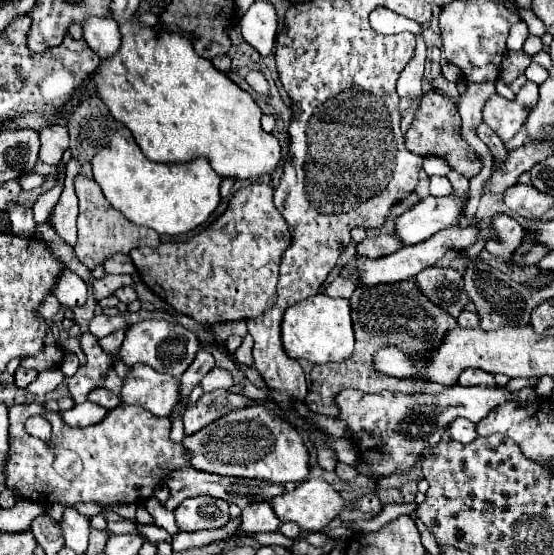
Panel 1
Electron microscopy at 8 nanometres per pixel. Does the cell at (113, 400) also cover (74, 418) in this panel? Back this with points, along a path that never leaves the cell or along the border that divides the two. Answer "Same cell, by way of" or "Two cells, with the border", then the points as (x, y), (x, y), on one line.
Two cells, with the border (87, 400), (91, 401), (92, 403), (97, 403), (98, 405), (104, 407), (104, 409), (109, 410)

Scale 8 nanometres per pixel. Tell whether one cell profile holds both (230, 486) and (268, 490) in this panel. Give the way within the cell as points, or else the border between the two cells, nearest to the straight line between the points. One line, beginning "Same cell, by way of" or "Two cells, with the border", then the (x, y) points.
Same cell, by way of (249, 490)

